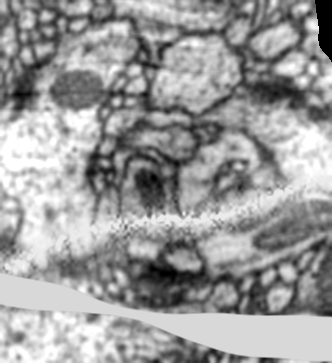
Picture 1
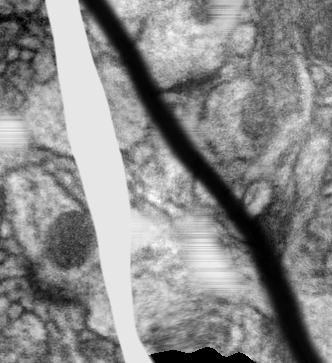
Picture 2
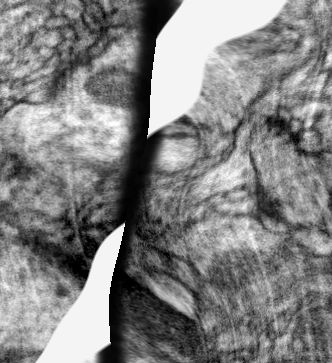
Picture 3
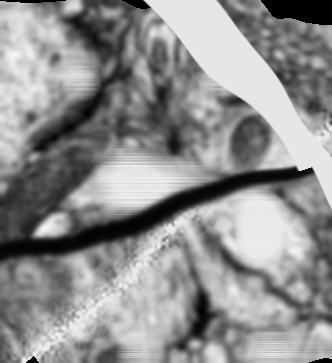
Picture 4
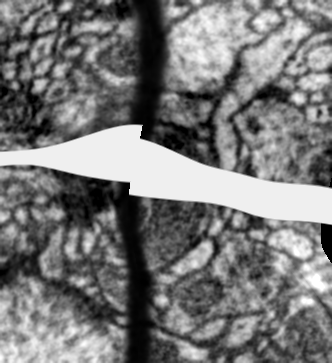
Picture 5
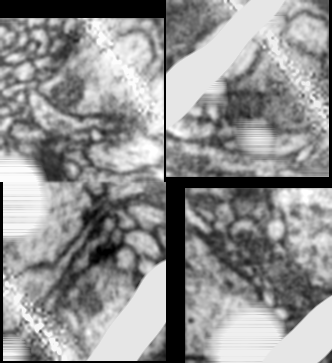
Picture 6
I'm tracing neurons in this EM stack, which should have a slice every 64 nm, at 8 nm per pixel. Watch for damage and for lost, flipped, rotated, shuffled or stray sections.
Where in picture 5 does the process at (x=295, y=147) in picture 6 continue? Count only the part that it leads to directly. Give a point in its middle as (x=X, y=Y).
(x=243, y=331)

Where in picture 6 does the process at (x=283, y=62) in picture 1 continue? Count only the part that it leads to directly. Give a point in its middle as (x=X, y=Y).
(x=145, y=242)

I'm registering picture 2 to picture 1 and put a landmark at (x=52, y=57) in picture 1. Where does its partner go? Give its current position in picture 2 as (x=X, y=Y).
(x=26, y=258)

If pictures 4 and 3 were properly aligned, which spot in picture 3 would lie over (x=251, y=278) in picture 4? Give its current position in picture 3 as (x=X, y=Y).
(x=267, y=87)

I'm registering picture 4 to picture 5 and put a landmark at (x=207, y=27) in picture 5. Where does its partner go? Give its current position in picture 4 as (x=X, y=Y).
(x=293, y=245)

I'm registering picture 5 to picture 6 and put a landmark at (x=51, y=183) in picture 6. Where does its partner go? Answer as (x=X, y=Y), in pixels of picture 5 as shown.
(x=204, y=18)

